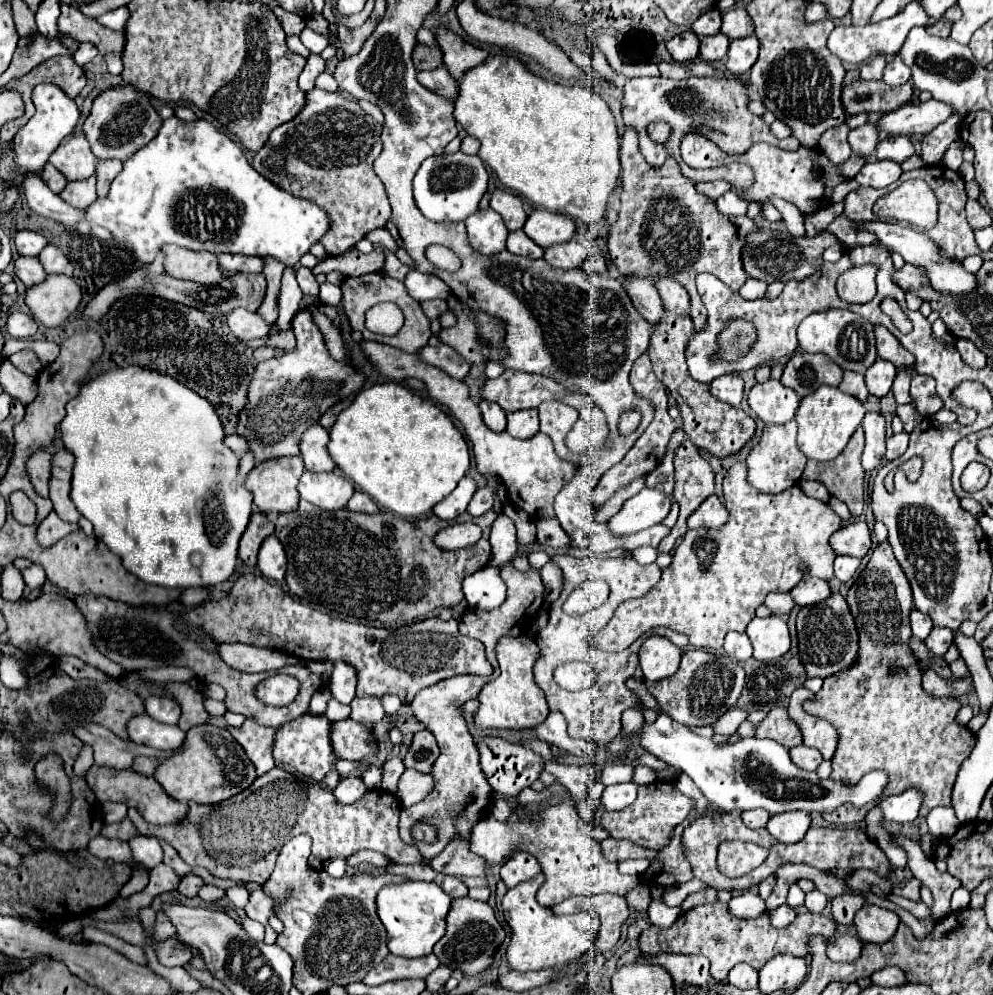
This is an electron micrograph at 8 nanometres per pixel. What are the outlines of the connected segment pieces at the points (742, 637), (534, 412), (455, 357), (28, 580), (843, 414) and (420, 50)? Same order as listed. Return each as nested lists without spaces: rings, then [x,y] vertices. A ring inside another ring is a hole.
[[[730,631],[726,635],[726,641],[724,641],[724,651],[736,659],[736,661],[746,661],[752,657],[752,643],[750,639],[746,637],[746,633],[736,633],[736,631]]]
[[[526,409],[526,411],[508,413],[508,427],[506,427],[506,431],[512,437],[516,437],[516,439],[534,437],[540,431],[538,409]]]
[[[426,345],[424,349],[420,349],[420,353],[416,353],[424,363],[430,363],[438,369],[442,369],[444,373],[448,373],[454,379],[464,379],[470,371],[470,363],[464,361],[454,349],[450,349],[448,345],[436,345],[430,347]]]
[[[35,565],[21,570],[25,584],[32,590],[43,586],[46,581],[46,574],[41,566]]]
[[[822,385],[812,395],[806,395],[796,411],[794,419],[798,423],[798,447],[808,459],[832,461],[846,447],[848,439],[860,425],[864,413],[866,409],[856,397],[842,393],[838,387]]]
[[[416,45],[414,49],[414,65],[418,71],[432,71],[442,65],[442,53],[438,47],[428,47],[428,45]]]

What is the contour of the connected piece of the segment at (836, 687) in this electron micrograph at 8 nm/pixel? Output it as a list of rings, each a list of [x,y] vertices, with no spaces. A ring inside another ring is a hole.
[[[888,541],[880,543],[874,549],[866,569],[858,575],[858,579],[850,587],[846,601],[858,629],[860,657],[856,657],[856,665],[852,665],[852,669],[844,669],[844,673],[834,673],[832,677],[826,677],[822,689],[814,695],[814,699],[804,703],[804,709],[816,717],[826,719],[838,731],[840,741],[832,757],[834,779],[856,783],[864,773],[882,769],[890,777],[888,793],[900,795],[910,787],[920,789],[922,793],[920,817],[926,817],[930,809],[938,805],[944,805],[944,807],[950,805],[956,773],[962,761],[968,757],[968,753],[972,753],[972,745],[976,745],[976,737],[968,727],[962,727],[956,723],[956,713],[962,707],[956,699],[930,697],[930,693],[924,693],[920,685],[924,669],[920,667],[920,661],[910,649],[912,631],[910,631],[908,617],[910,617],[910,611],[914,609],[912,589]]]

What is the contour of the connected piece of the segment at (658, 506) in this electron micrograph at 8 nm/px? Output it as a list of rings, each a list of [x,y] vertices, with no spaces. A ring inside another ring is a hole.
[[[642,489],[638,495],[630,497],[622,509],[608,519],[608,529],[614,537],[626,537],[630,533],[644,531],[666,519],[670,511],[672,497],[656,489]]]

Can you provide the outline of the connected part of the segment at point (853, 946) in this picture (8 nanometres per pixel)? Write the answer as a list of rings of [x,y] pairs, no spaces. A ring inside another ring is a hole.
[[[840,935],[832,943],[828,943],[826,951],[832,961],[856,961],[862,953],[862,941],[852,935]]]

